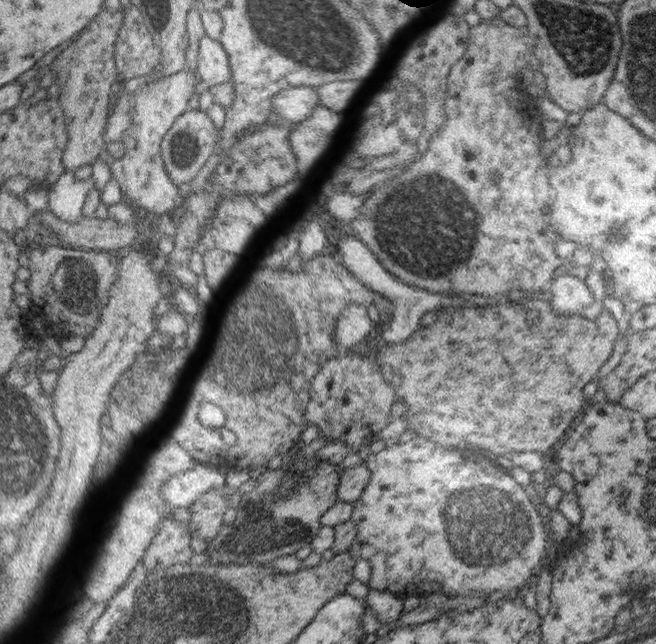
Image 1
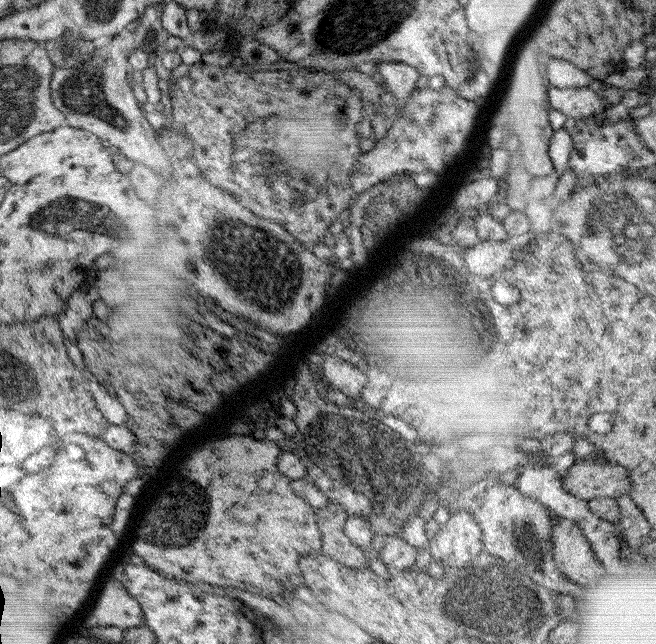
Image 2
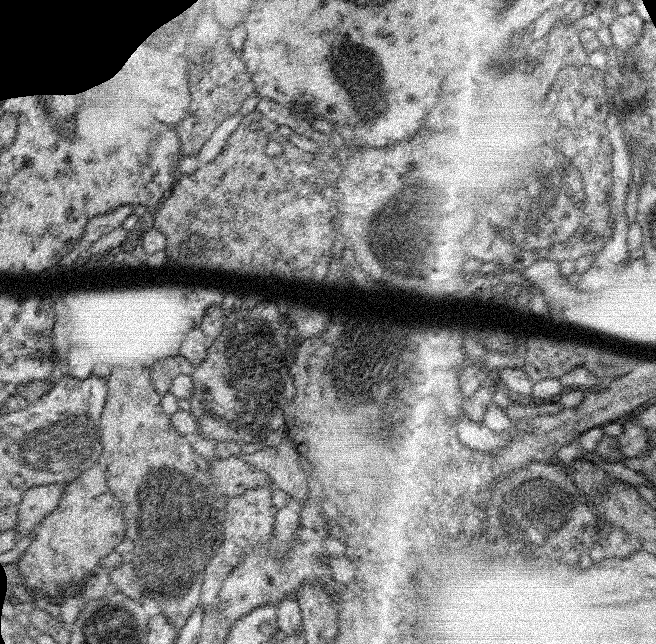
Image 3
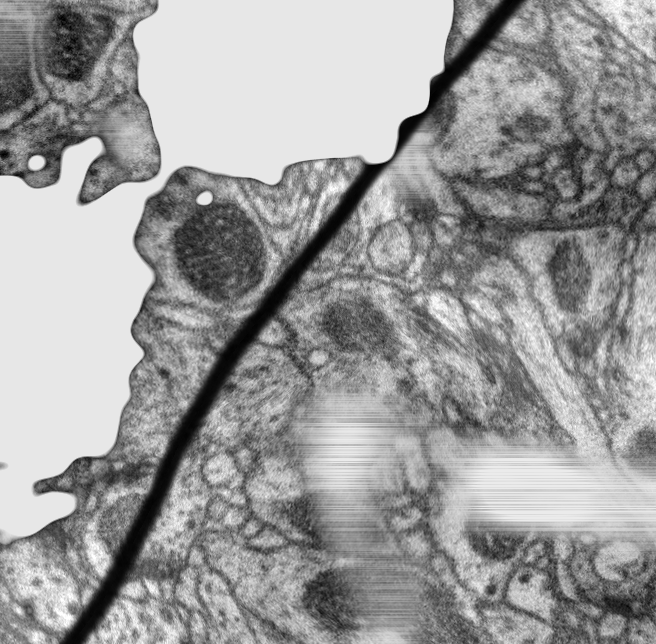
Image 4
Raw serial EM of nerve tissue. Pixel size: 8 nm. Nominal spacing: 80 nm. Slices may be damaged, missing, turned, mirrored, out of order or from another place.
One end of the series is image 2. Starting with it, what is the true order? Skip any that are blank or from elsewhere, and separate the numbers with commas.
2, 3, 1, 4

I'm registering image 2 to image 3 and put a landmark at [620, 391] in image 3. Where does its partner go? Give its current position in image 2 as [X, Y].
[525, 99]

